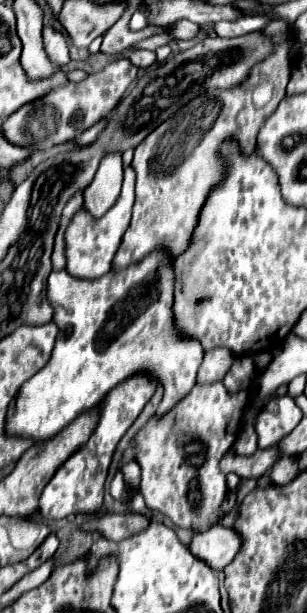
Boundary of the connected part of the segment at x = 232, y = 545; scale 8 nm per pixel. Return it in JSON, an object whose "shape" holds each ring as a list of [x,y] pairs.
{"shape":[[[214,525],[208,531],[194,533],[188,545],[190,553],[198,561],[206,563],[216,571],[222,571],[226,563],[232,561],[238,547],[240,547],[240,539],[236,537],[236,533],[230,527],[222,527],[222,525]]]}

